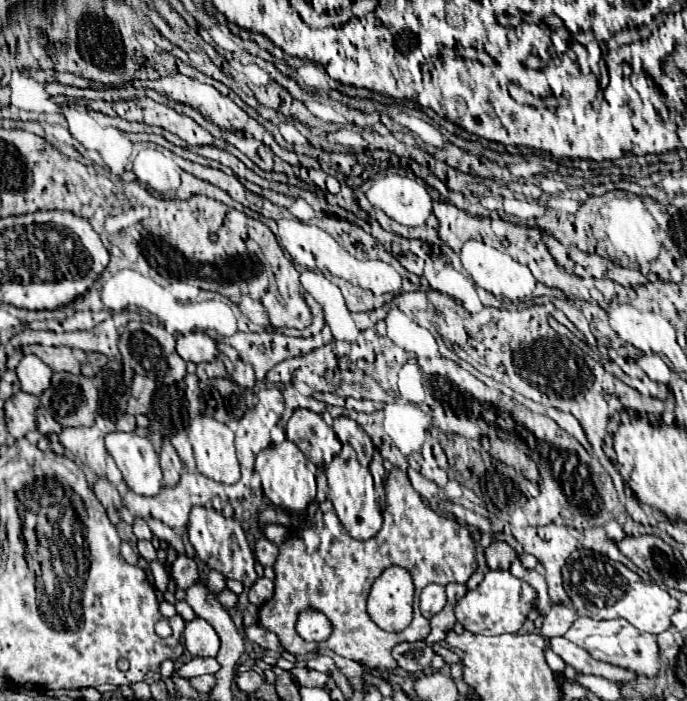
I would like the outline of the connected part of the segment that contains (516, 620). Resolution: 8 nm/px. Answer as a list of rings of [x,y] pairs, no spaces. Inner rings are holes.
[[[489,571],[485,579],[479,583],[479,587],[469,591],[455,605],[455,617],[471,633],[503,635],[517,633],[533,607],[537,607],[537,591],[531,585],[513,577],[509,571]]]

